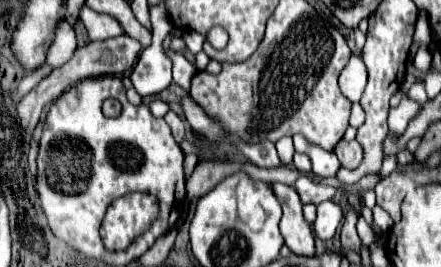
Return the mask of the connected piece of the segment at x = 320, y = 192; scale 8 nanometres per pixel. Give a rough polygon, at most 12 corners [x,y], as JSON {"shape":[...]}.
{"shape":[[299,176],[295,190],[303,204],[333,200],[335,188]]}

